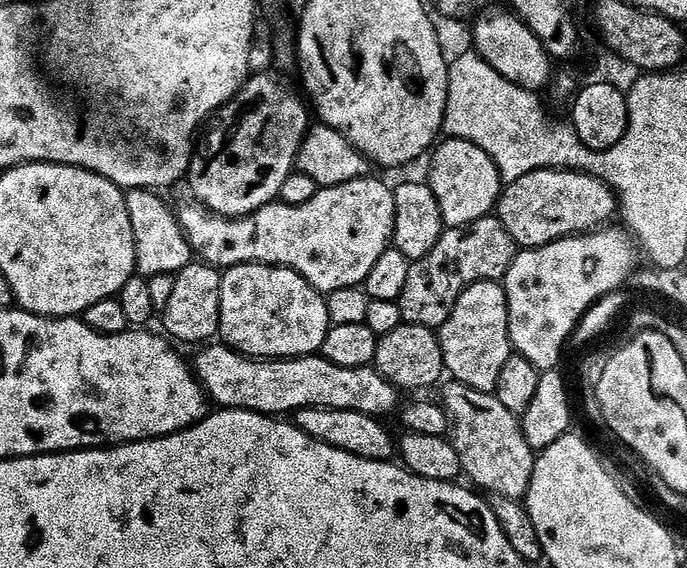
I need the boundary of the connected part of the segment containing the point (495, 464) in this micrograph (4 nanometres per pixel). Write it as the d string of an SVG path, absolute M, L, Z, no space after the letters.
M453 380L447 384L442 404L452 423L452 441L465 477L468 476L477 489L490 492L489 495L525 499L537 455L526 442L521 419L507 410L495 393L474 390Z

